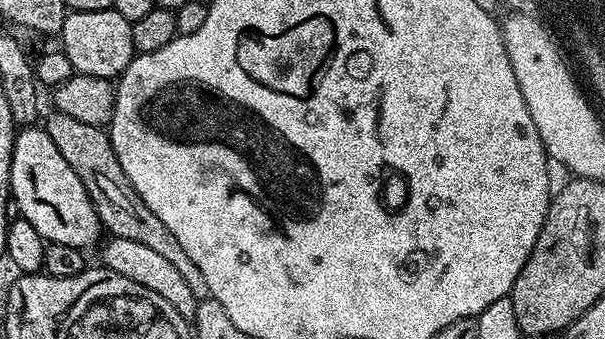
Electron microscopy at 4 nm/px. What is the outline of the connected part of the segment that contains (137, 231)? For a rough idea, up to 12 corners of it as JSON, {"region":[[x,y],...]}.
{"region":[[56,110],[45,133],[109,236],[167,258],[195,298],[199,266],[131,186],[104,127]]}

